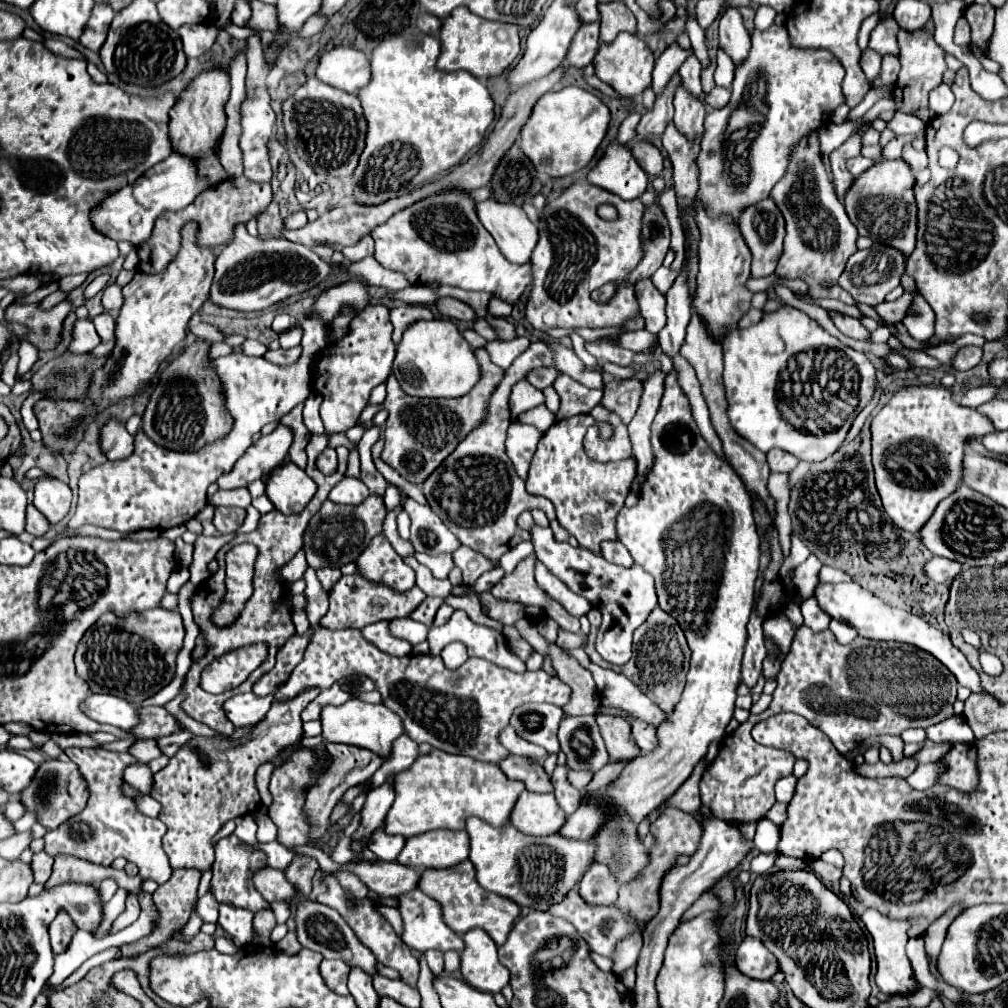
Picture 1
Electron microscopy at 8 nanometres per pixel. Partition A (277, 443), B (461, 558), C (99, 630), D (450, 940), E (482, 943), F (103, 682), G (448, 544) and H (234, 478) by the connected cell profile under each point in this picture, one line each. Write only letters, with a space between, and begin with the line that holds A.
A H
B
C F
D
E
G

